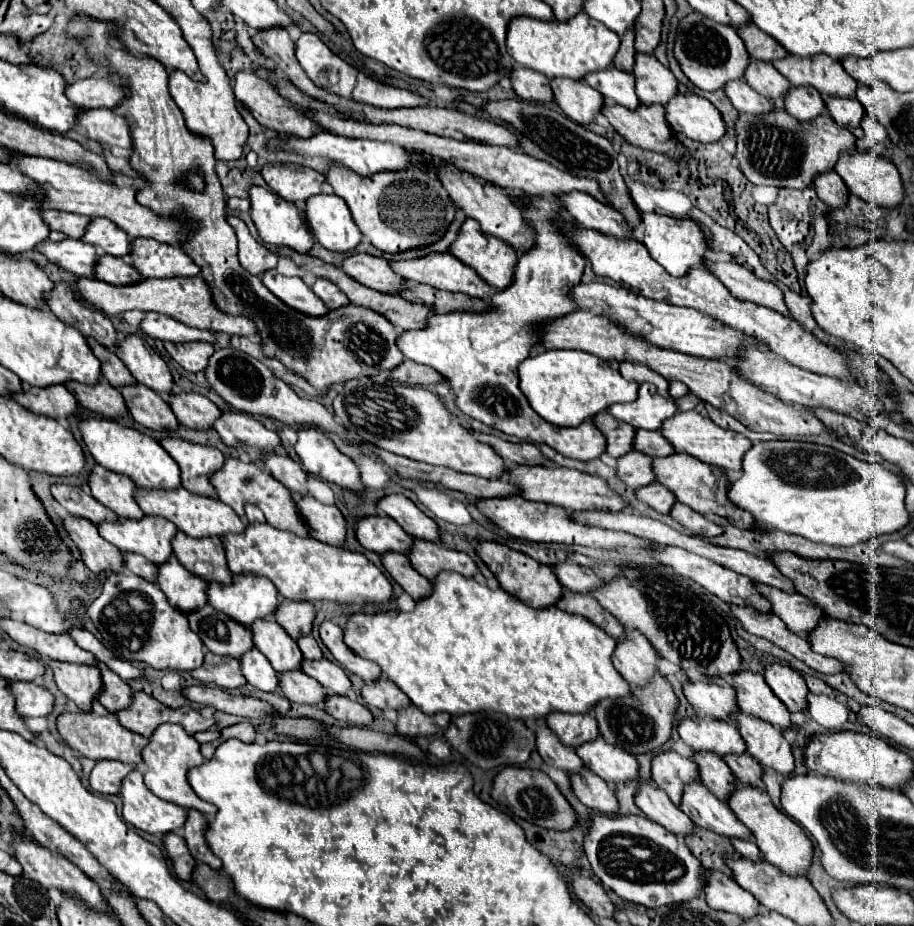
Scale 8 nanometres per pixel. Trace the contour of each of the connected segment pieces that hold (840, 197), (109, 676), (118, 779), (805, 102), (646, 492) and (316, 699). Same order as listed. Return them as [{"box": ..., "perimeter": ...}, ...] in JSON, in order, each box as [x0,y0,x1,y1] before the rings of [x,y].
[{"box":[812,170,848,208],"perimeter":[[[830,170],[824,174],[818,174],[812,182],[816,194],[820,196],[820,200],[832,208],[842,208],[848,202],[848,188],[844,186],[844,182],[840,180],[840,176]]]},{"box":[100,664,134,714],"perimeter":[[[100,664],[100,672],[104,680],[104,690],[106,690],[104,694],[100,694],[100,704],[112,714],[126,710],[132,704],[132,694],[134,694],[132,688],[108,666]]]},{"box":[90,760,134,794],"perimeter":[[[102,760],[94,766],[90,774],[90,786],[94,792],[102,794],[120,794],[122,780],[134,770],[134,764]]]},{"box":[784,86,826,122],"perimeter":[[[792,86],[784,96],[784,108],[800,122],[812,120],[826,112],[820,92],[816,92],[812,86]]]},{"box":[636,482,676,514],"perimeter":[[[660,482],[638,488],[636,496],[638,496],[638,500],[646,502],[648,506],[652,506],[654,510],[658,510],[662,514],[670,514],[672,506],[676,504],[676,496],[668,488],[664,488]]]},{"box":[278,670,324,704],"perimeter":[[[288,670],[282,672],[278,676],[278,686],[280,692],[298,704],[324,704],[324,688],[320,688],[320,684],[316,684],[316,680],[312,680],[310,676],[304,676],[300,670]]]}]

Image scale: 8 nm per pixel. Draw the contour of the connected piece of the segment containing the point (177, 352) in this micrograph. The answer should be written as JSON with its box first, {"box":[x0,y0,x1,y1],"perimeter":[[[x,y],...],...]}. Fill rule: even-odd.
{"box":[164,344,214,372],"perimeter":[[[164,344],[168,354],[186,370],[200,372],[208,366],[208,358],[214,354],[212,344]]]}

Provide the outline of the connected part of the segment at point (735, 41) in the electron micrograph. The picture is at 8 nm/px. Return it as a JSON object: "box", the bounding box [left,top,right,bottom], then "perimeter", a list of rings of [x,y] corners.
{"box":[674,12,750,90],"perimeter":[[[692,12],[678,22],[674,58],[678,60],[680,70],[686,74],[686,78],[700,90],[720,90],[724,82],[740,80],[744,76],[744,68],[750,62],[748,50],[740,40],[736,28],[728,24],[718,24],[698,12]]]}

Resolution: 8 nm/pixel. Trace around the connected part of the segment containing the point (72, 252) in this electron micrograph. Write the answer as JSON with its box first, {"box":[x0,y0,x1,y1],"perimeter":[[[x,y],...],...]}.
{"box":[38,238,98,278],"perimeter":[[[66,238],[64,242],[58,244],[46,240],[44,244],[40,244],[38,252],[42,252],[50,262],[76,274],[78,278],[94,278],[94,266],[98,264],[98,250],[92,244],[72,238]]]}

